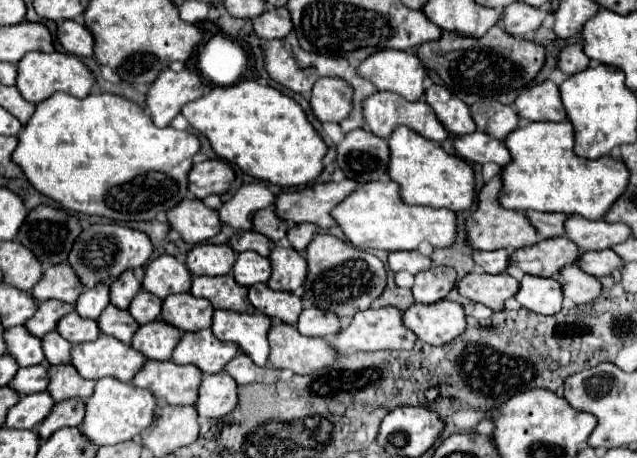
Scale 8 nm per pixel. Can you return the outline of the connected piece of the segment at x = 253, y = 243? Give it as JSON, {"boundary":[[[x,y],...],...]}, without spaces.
{"boundary":[[[236,231],[234,237],[230,239],[230,245],[236,249],[236,253],[242,253],[242,251],[256,251],[264,257],[270,255],[270,249],[272,249],[272,241],[266,239],[266,235],[258,233],[258,231]]]}

